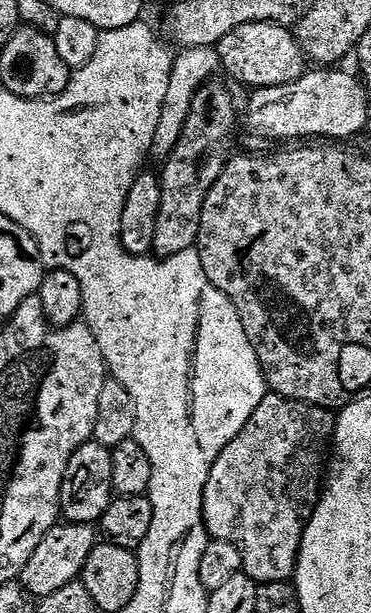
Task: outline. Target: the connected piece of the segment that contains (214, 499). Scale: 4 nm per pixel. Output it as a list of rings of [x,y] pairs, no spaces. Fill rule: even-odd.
[[[278,396],[264,397],[239,435],[215,457],[207,474],[207,483],[203,486],[203,530],[214,541],[231,542],[238,547],[242,573],[248,574],[256,584],[287,582],[294,575],[299,547],[295,544],[279,545],[290,540],[295,525],[297,530],[312,509],[321,478],[321,463],[325,458],[323,445],[329,442],[327,414],[328,411],[321,406],[309,406],[305,402],[293,402]]]

